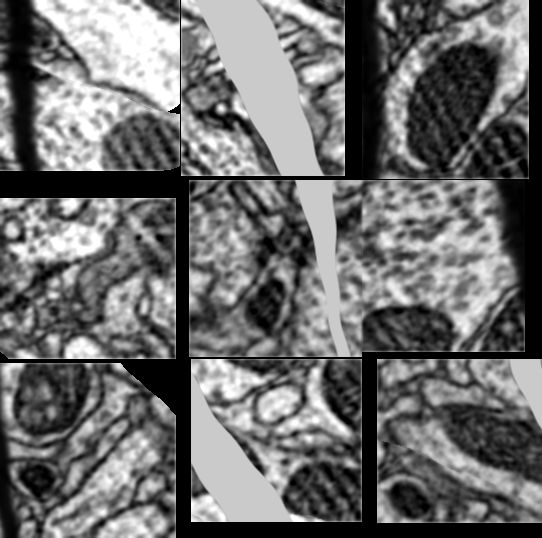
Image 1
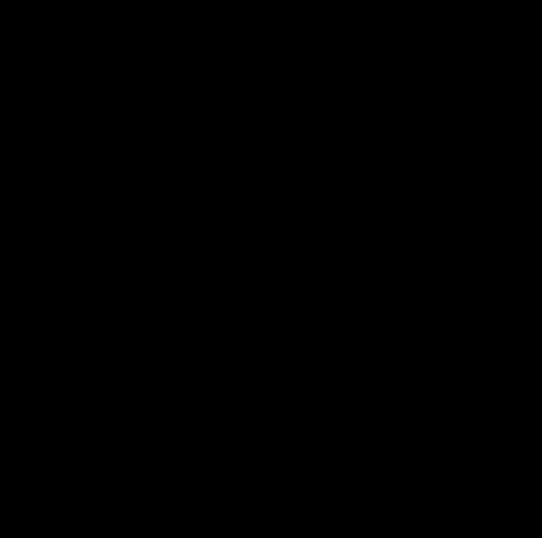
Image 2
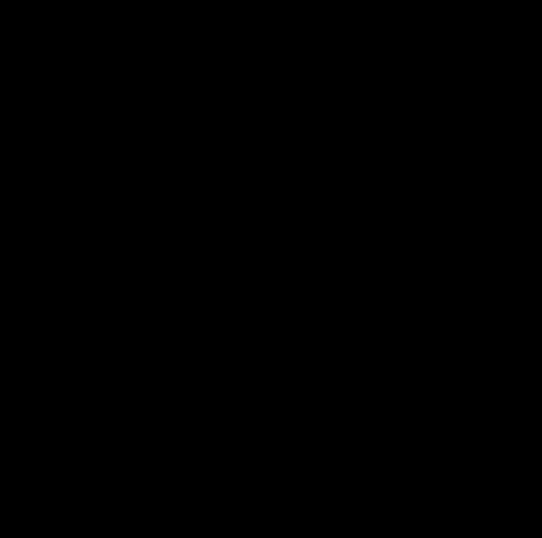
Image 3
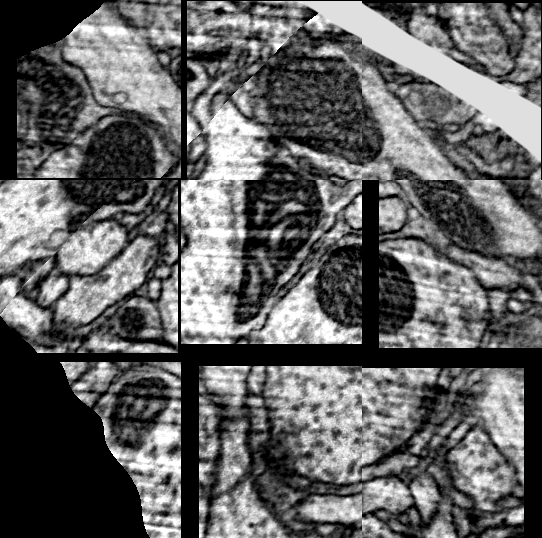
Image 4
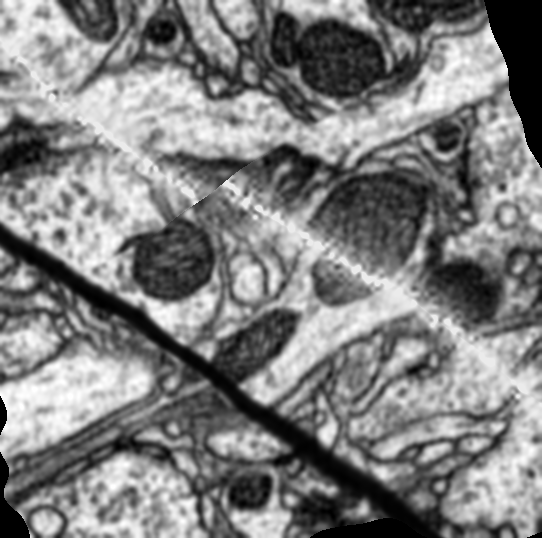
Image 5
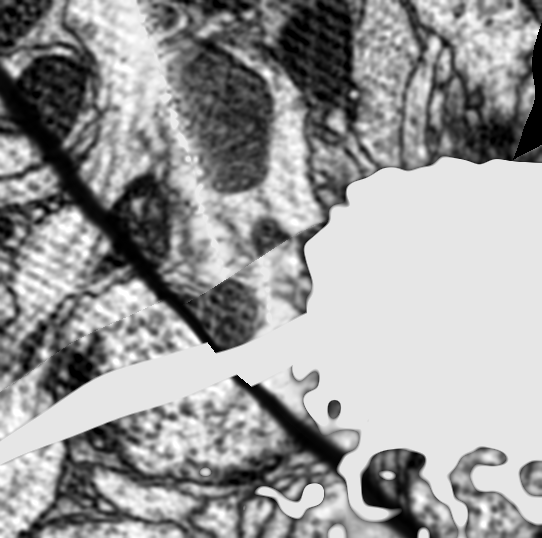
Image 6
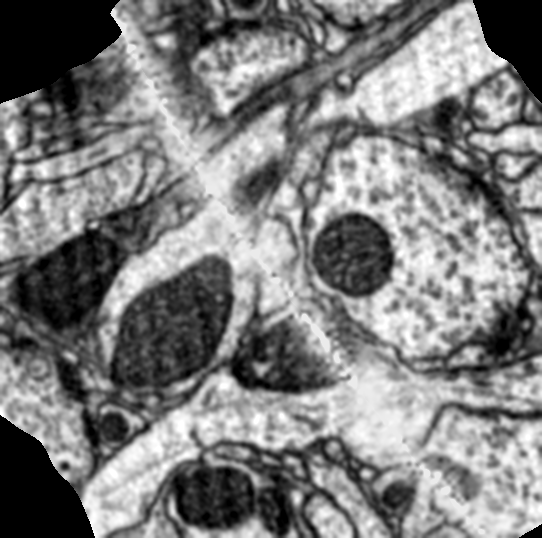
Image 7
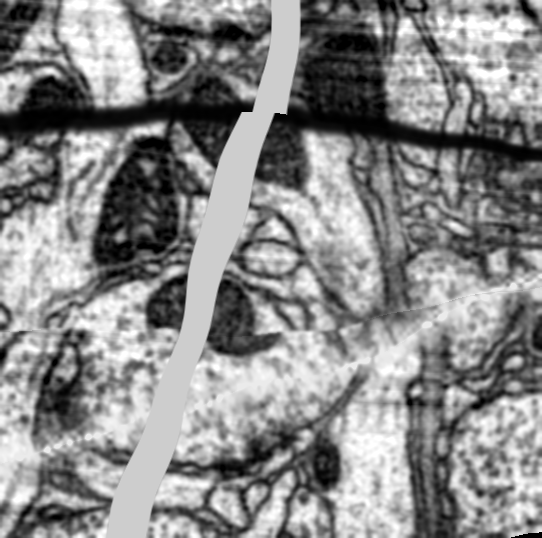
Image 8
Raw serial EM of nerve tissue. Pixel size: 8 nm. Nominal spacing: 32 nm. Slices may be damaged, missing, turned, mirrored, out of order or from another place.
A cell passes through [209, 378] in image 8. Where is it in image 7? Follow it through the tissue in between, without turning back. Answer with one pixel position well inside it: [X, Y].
[419, 254]

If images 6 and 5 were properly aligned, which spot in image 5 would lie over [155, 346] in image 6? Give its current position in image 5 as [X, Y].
[77, 218]

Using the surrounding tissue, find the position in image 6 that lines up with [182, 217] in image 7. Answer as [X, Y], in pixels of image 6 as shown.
[313, 170]

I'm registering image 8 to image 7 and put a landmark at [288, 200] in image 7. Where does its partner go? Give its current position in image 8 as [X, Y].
[300, 290]

